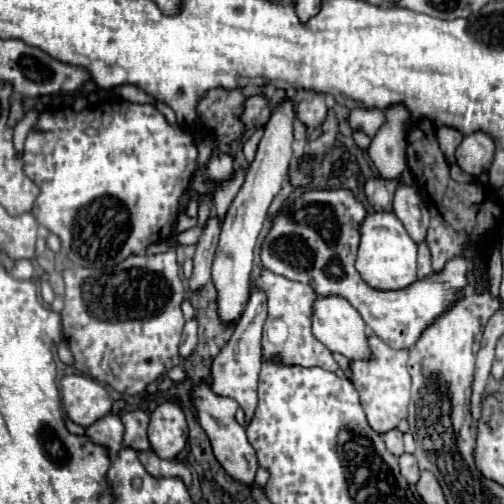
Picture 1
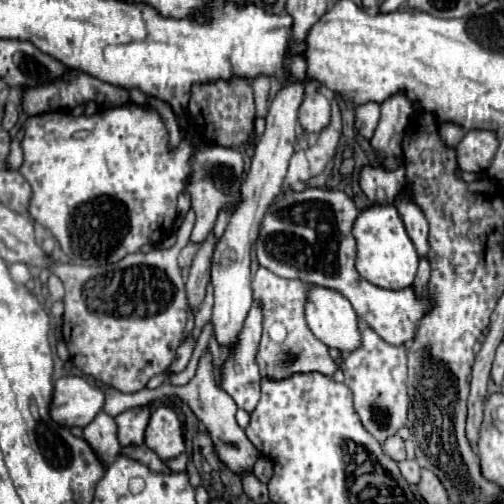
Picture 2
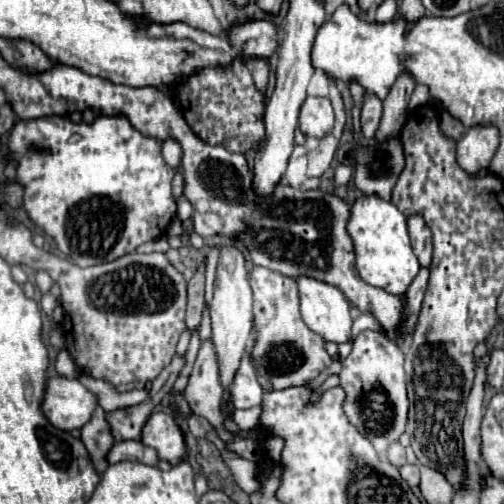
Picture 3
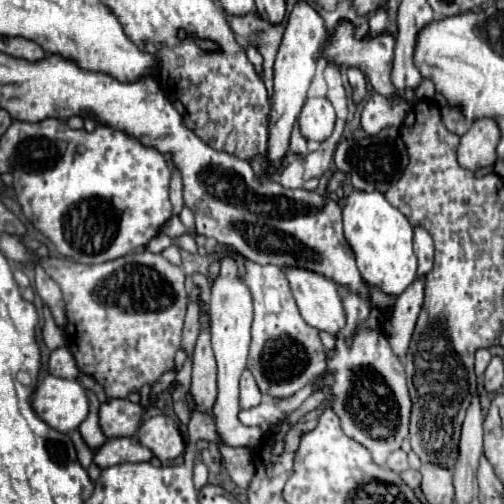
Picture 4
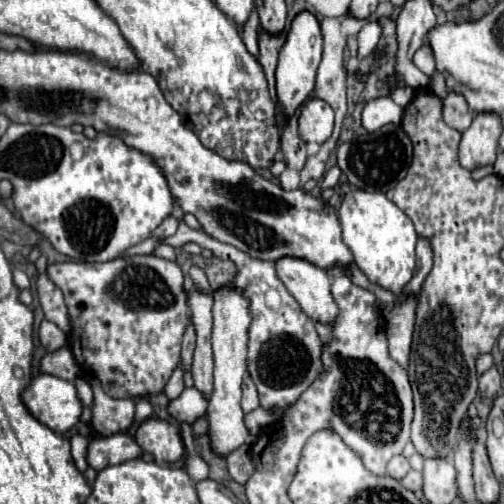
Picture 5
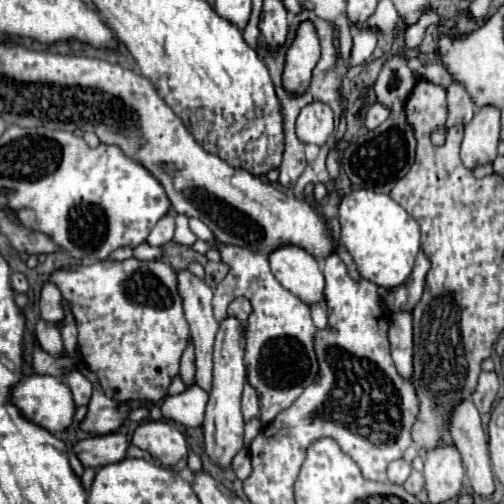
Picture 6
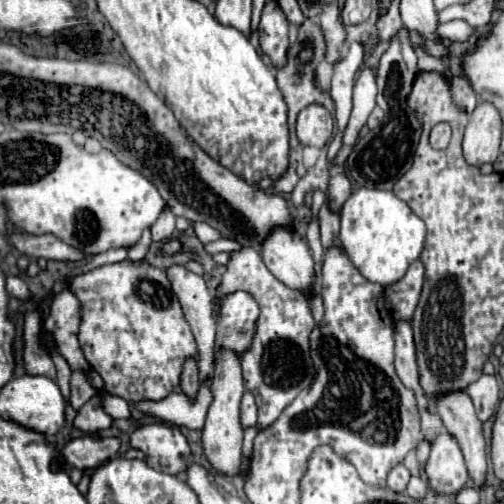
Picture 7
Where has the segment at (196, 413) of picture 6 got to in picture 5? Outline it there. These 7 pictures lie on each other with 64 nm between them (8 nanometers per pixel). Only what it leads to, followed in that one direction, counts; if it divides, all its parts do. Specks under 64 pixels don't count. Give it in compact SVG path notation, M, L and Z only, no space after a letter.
M186 388L178 398L168 402L168 414L180 422L194 424L200 416L206 414L208 400L204 398L202 392L196 388Z

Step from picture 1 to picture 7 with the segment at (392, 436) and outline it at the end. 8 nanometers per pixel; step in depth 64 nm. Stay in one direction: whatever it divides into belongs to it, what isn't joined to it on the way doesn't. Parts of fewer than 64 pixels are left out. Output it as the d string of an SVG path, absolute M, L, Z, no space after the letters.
M398 464L392 468L392 472L388 474L388 488L392 492L404 492L406 486L408 486L408 480L410 480L410 472L406 470L404 464Z

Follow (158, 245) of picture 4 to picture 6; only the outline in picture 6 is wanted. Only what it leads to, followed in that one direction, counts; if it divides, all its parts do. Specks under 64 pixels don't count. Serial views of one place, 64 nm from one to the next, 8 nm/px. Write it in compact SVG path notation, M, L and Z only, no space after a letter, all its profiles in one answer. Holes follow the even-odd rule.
M180 214L176 216L176 234L174 234L174 240L180 242L180 244L188 244L188 246L192 246L196 242L196 236L188 228L188 218L186 216L180 216ZM220 244L222 262L230 266L226 278L216 286L213 297L213 313L218 322L227 315L228 305L234 298L244 296L252 302L252 316L246 334L246 378L258 392L260 422L270 424L284 408L288 408L306 386L310 386L318 374L318 362L314 354L316 326L310 318L310 308L298 296L288 292L270 272L266 256L248 252L248 248Z

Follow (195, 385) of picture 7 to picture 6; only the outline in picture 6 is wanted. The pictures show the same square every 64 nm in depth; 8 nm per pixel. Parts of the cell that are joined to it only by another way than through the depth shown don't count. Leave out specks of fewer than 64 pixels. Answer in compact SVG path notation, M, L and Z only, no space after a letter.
M192 342L188 344L182 362L180 362L180 378L186 384L186 388L190 388L194 384L194 374L196 374L196 364L194 364L194 346Z

